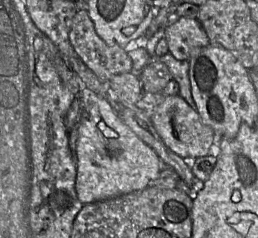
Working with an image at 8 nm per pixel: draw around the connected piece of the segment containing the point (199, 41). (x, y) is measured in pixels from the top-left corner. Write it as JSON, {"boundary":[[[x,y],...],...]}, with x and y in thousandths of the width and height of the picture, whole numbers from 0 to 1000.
{"boundary":[[[674,71],[640,113],[655,218],[690,252],[733,252],[748,210],[814,185],[764,76]]]}

